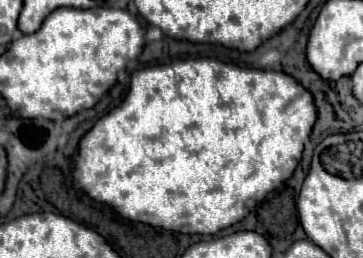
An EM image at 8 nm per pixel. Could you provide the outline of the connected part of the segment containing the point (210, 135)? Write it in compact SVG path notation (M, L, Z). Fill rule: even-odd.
M180 59L170 65L158 65L158 67L148 67L142 71L136 71L130 81L130 91L128 99L124 99L122 105L118 105L110 115L98 119L98 123L82 137L80 149L74 157L74 183L82 191L86 191L92 199L102 201L110 207L114 207L122 217L130 221L142 221L154 227L162 227L166 231L180 231L180 233L202 233L202 235L212 235L218 233L220 229L226 229L240 219L244 219L268 193L284 185L298 161L302 159L304 151L304 141L310 135L318 111L314 103L314 95L302 87L292 75L284 71L258 71L258 69L246 69L240 65L232 63L222 63L218 59Z

